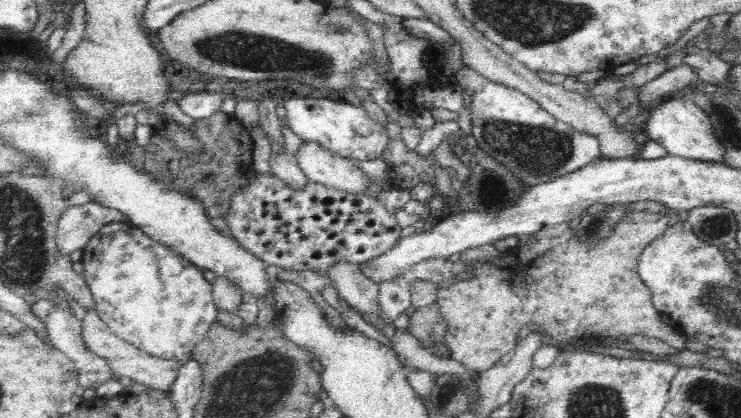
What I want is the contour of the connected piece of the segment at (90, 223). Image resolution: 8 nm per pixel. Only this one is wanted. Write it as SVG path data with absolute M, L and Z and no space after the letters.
M96 201L68 208L57 226L57 247L62 256L84 250L92 237L108 223L130 224L130 217L118 209L105 207Z

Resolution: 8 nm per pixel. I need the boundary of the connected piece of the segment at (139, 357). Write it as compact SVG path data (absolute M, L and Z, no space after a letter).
M90 308L85 312L83 322L83 338L86 345L100 357L104 356L112 365L113 372L120 376L129 377L136 383L146 384L148 389L157 389L160 391L170 391L178 376L180 375L180 368L182 364L178 360L166 360L151 353L145 352L131 344L128 340L117 336L106 325L106 322L100 317L97 308Z

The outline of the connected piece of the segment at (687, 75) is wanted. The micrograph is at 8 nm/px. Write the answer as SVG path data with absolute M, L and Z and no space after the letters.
M684 63L665 71L654 80L642 85L639 92L639 102L641 102L640 113L647 112L650 104L656 102L658 98L666 98L676 93L682 93L690 84L699 78L698 69L692 65Z

